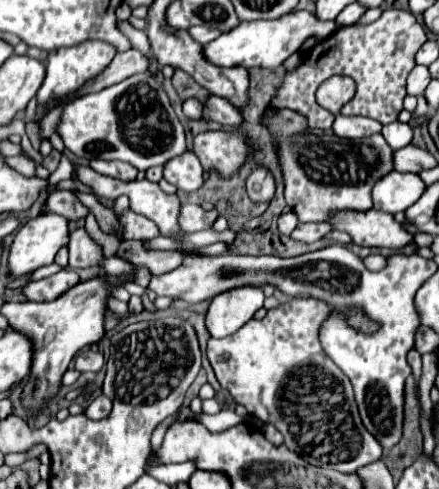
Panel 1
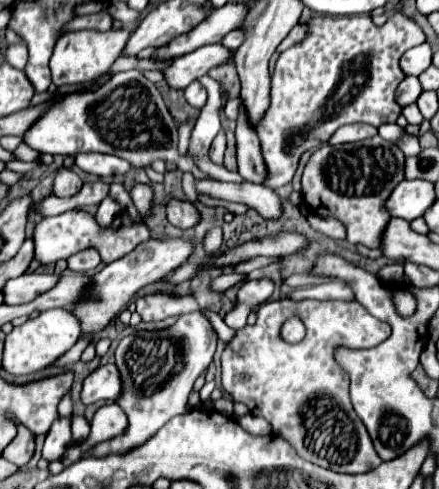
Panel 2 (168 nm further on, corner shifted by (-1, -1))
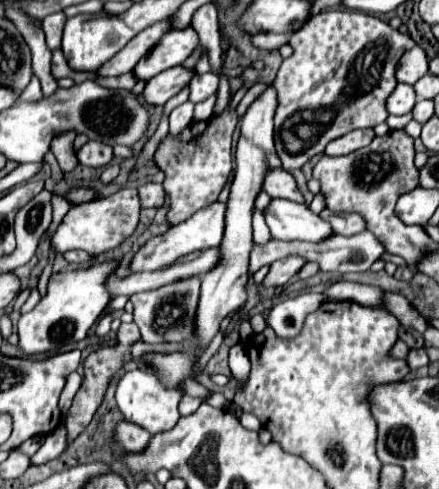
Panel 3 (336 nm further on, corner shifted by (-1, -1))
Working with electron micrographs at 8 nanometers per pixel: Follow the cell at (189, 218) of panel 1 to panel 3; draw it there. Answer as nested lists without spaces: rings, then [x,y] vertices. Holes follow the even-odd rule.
[[[147,183],[147,185],[143,185],[143,187],[139,189],[139,197],[141,197],[141,205],[143,205],[143,207],[155,207],[155,209],[159,209],[159,207],[163,207],[163,203],[165,203],[165,191],[163,191],[163,187],[157,185],[157,183]]]

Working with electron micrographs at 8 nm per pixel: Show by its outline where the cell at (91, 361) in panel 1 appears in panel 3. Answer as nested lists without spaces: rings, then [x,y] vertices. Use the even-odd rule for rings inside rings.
[[[139,369],[125,373],[117,381],[117,387],[115,387],[115,401],[117,401],[121,415],[125,419],[131,419],[131,423],[139,423],[151,435],[155,435],[159,431],[167,431],[177,423],[179,395],[181,395],[181,391],[167,391],[165,387],[161,387],[161,383],[157,379],[153,379],[153,375],[139,371]]]

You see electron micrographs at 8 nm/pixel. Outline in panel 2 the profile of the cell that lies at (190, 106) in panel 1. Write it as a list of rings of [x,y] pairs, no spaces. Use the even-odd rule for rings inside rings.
[[[193,81],[193,83],[185,89],[185,99],[187,99],[187,103],[189,103],[191,107],[201,109],[201,107],[205,105],[205,101],[207,101],[207,89],[205,89],[199,81]]]

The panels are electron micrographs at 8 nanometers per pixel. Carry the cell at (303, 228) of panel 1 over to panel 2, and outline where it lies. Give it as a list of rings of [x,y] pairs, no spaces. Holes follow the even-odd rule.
[[[311,213],[309,217],[309,223],[313,225],[313,229],[317,229],[319,233],[331,237],[331,239],[345,239],[347,231],[343,229],[343,223],[339,223],[339,219],[331,219],[331,217],[321,217],[321,215],[315,215]]]

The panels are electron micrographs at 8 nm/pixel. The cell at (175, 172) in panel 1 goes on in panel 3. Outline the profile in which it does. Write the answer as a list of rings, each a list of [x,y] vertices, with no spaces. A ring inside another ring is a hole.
[[[271,199],[265,211],[265,221],[273,237],[287,241],[319,241],[333,233],[327,221],[291,199]]]

